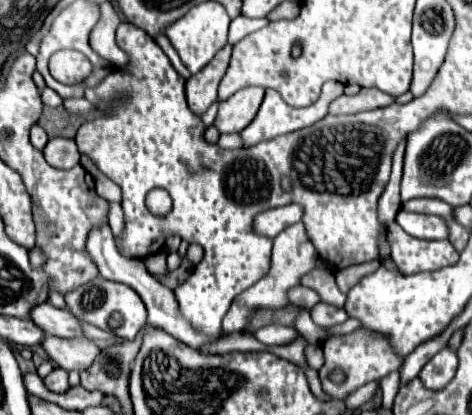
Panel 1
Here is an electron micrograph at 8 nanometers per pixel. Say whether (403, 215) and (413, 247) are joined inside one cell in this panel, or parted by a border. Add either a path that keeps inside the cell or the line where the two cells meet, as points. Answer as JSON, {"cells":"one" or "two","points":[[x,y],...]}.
{"cells":"two","points":[[396,221],[397,224],[399,224],[399,226],[401,226],[401,228],[405,230],[410,236],[424,240],[448,239]]}

